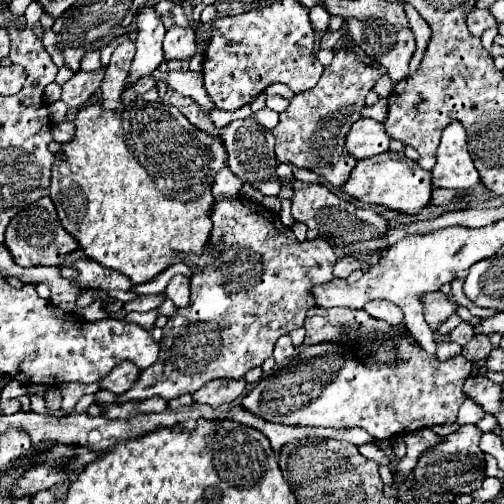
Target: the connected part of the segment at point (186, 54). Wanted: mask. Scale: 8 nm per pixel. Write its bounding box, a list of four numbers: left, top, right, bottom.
[164,28,196,62]

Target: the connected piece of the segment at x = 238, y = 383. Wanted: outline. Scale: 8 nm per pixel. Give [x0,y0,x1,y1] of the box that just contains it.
[194,380,246,408]

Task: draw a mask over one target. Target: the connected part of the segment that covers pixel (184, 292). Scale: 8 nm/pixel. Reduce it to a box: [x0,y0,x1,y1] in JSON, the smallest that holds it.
[166,274,190,308]

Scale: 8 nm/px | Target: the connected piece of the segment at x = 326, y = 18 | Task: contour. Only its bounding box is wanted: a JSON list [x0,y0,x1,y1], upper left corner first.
[310,6,330,30]

